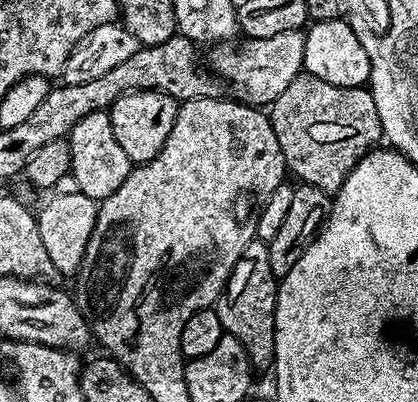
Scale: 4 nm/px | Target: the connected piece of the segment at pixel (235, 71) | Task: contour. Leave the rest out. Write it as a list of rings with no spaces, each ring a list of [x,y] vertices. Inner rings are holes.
[[[286,30],[286,34],[274,34],[270,38],[245,39],[237,48],[232,42],[213,44],[207,49],[206,64],[225,85],[233,84],[247,103],[270,106],[278,94],[282,94],[282,90],[300,75],[304,67],[304,38],[303,31]]]

